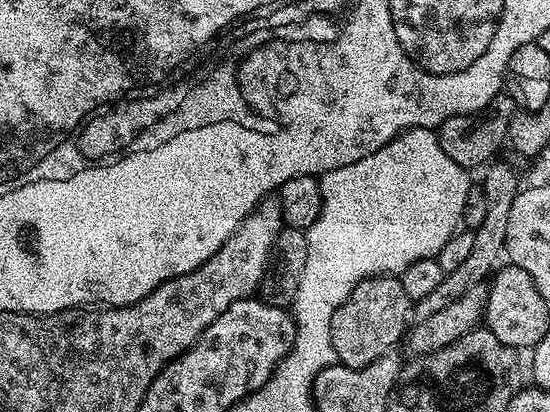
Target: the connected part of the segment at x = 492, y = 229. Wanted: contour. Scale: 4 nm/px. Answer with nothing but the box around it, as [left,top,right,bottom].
[413,163,521,321]

